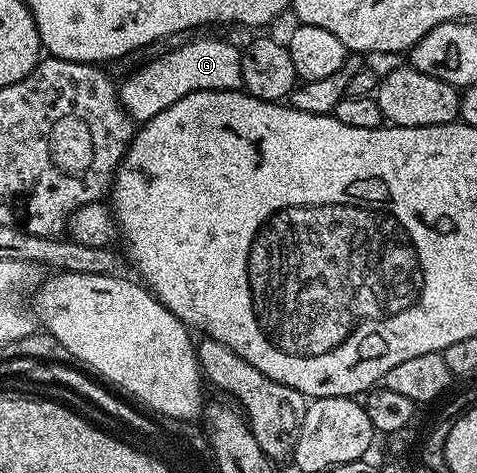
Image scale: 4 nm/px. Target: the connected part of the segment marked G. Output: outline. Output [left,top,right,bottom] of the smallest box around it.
[118,39,242,121]

